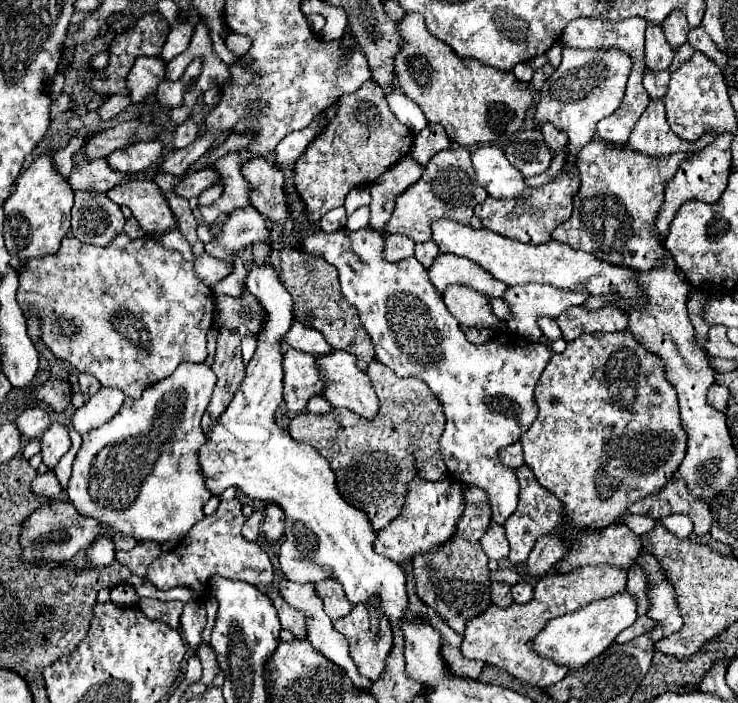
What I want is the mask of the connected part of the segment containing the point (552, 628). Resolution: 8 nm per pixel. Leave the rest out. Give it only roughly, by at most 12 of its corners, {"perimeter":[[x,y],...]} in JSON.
{"perimeter":[[630,592],[550,620],[534,650],[568,668],[638,618]]}

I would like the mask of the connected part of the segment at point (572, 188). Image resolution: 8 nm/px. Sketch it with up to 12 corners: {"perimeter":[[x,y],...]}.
{"perimeter":[[578,168],[524,198],[488,196],[482,226],[520,242],[544,244],[572,216]]}

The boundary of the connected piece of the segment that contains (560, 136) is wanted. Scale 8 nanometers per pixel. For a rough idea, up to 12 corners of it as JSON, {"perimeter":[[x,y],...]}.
{"perimeter":[[542,124],[546,144],[562,150],[568,144],[568,136],[552,124]]}

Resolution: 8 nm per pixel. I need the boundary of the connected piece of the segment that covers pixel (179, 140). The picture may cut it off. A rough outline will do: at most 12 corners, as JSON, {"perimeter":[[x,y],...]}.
{"perimeter":[[192,118],[180,124],[172,140],[174,150],[196,140],[198,126]]}

